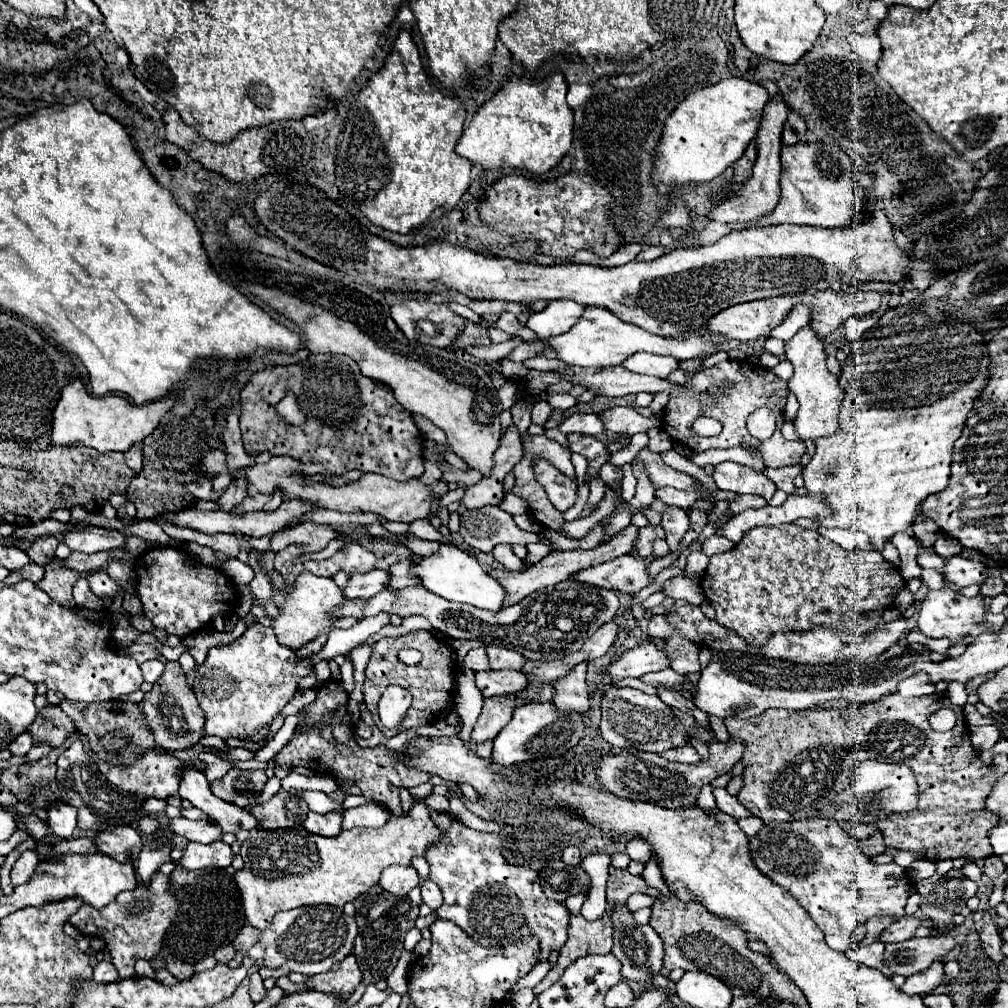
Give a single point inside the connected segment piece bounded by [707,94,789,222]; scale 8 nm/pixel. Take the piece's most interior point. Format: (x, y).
(760, 194)

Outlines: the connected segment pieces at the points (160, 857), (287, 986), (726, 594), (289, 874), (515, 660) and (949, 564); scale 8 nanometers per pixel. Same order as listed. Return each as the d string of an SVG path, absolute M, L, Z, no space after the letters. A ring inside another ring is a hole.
M165 844L165 846L159 848L159 850L151 850L149 846L145 846L145 848L141 850L141 854L139 854L139 858L137 858L137 872L139 872L139 876L141 876L143 882L151 880L153 872L157 872L163 862L169 862L169 860L171 860L171 858L169 858L169 852L171 852L171 846L169 846L169 844Z
M287 976L276 979L276 986L279 986L287 994L313 990L305 983L293 983Z
M795 524L751 528L729 552L711 556L699 586L717 612L715 620L725 628L735 630L735 634L745 638L753 648L761 648L777 632L803 634L815 628L835 628L839 632L865 636L883 628L887 622L901 618L915 602L899 568L887 562L879 552L849 552L829 540L823 546L823 536L817 530L805 530Z
M415 804L409 816L391 816L383 828L351 828L341 830L337 838L315 836L305 828L285 828L285 830L263 830L255 828L249 832L243 842L241 856L245 868L235 874L235 882L241 892L243 910L247 922L255 928L267 928L279 910L291 910L299 906L315 906L315 904L333 904L343 908L345 902L353 902L359 894L367 892L371 886L379 882L383 868L391 864L411 864L411 856L425 854L425 848L441 838L439 828L429 818L429 808L425 804Z
M487 646L487 658L489 658L489 666L493 670L499 670L499 668L517 668L521 670L525 658L519 656L517 652L511 652L507 648L501 648L501 646Z
M955 556L955 558L945 560L945 574L943 576L959 588L965 588L965 586L971 586L971 584L981 586L989 578L987 568L981 562L967 560L963 556Z

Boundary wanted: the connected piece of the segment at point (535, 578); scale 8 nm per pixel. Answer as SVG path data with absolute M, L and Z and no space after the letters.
M629 524L623 532L619 532L617 536L613 536L607 544L599 544L597 548L593 550L569 550L569 552L551 552L549 556L545 556L541 562L533 564L529 570L521 570L521 572L509 572L509 570L489 570L487 574L491 578L495 578L503 590L507 592L507 604L503 606L513 606L517 602L521 602L525 596L529 596L531 592L539 590L539 588L545 588L545 586L551 586L551 584L559 584L563 580L567 580L571 574L583 570L583 568L589 568L589 566L597 566L601 562L607 562L607 560L613 560L617 556L623 556L627 552L633 550L633 544L639 536L639 528L635 528L633 524Z

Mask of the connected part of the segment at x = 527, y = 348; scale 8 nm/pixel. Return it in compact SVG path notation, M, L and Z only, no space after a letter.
M587 306L583 312L583 318L565 334L555 336L551 340L533 340L533 342L523 342L515 346L507 360L513 362L525 362L527 358L543 356L543 352L551 348L557 354L557 360L569 364L569 366L587 366L587 368L605 368L605 366L615 366L627 360L635 352L651 352L651 354L667 354L677 360L689 360L689 358L707 358L715 352L715 344L707 338L701 336L685 336L685 338L663 338L645 332L639 326L625 324L621 322L615 314L611 314L605 308L593 308Z

